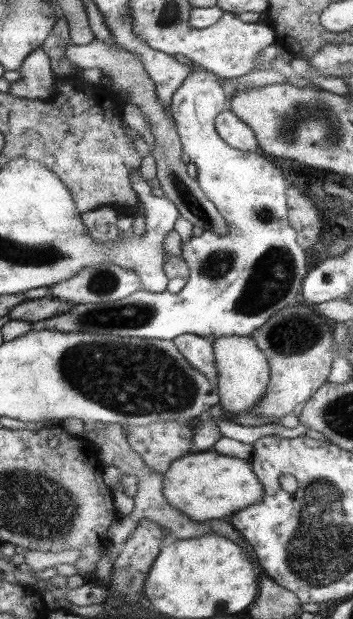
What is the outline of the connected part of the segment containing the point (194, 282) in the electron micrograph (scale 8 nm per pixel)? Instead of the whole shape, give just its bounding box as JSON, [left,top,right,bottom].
[31,64,307,340]

